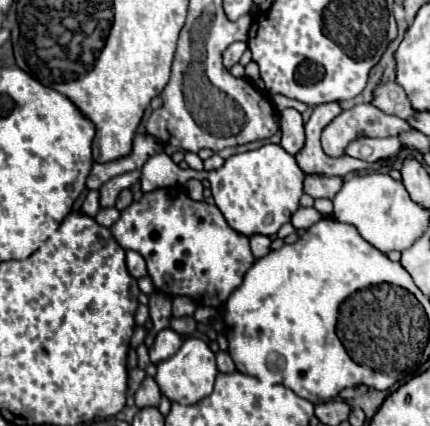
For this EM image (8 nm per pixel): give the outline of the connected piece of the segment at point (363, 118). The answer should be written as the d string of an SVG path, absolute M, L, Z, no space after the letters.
M359 104L343 110L321 134L323 150L327 156L339 158L345 154L349 142L357 138L387 138L413 130L413 126L393 114L379 110L373 104Z

